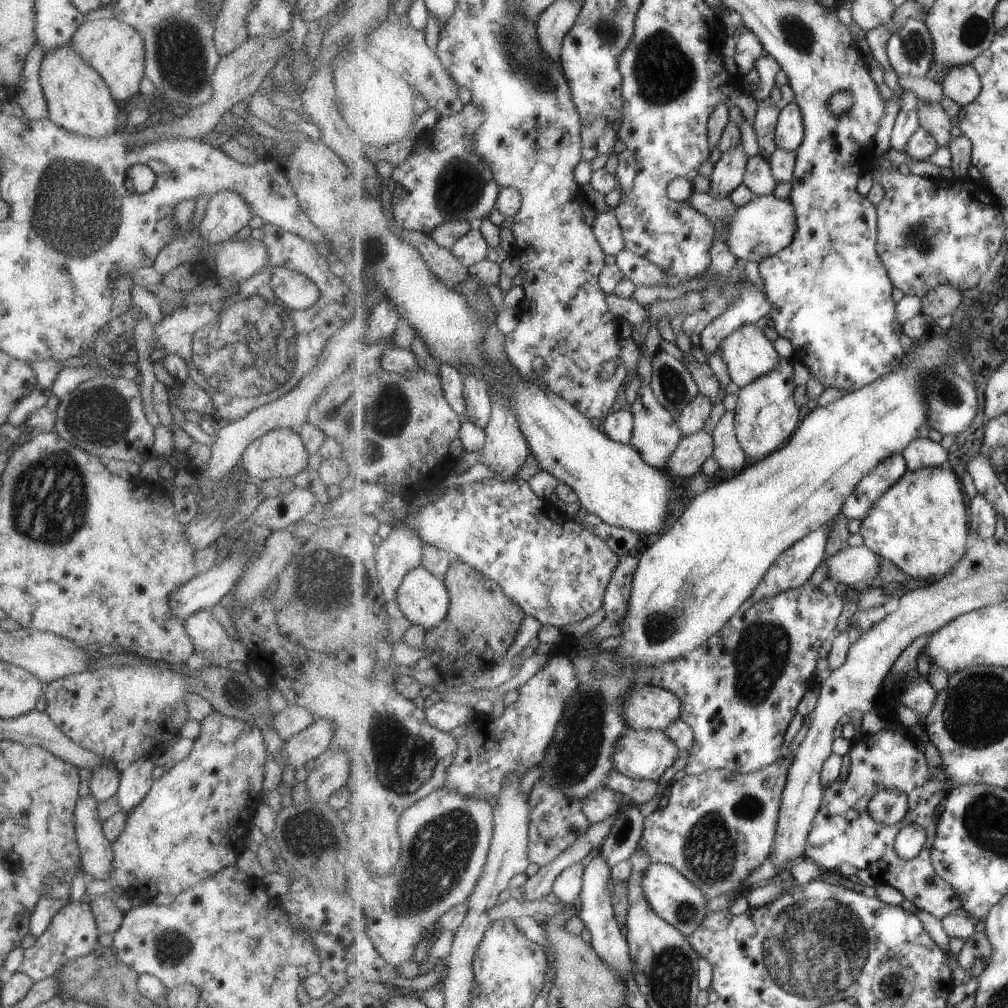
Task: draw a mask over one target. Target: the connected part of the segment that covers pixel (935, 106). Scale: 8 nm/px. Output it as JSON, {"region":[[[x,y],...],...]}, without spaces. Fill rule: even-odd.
{"region":[[[918,98],[920,127],[924,127],[938,141],[939,147],[948,146],[951,136],[951,118],[939,103],[927,103]]]}

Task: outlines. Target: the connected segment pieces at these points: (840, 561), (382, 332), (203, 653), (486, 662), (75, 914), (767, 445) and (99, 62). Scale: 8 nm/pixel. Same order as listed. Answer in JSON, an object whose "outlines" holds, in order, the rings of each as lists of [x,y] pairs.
{"outlines":[[[[867,545],[847,547],[825,560],[827,578],[834,584],[841,582],[853,588],[855,584],[871,582],[881,568],[881,557]]],[[[386,297],[381,299],[370,316],[366,342],[373,344],[381,338],[390,336],[397,330],[401,316],[394,303],[390,303]]],[[[199,610],[183,621],[183,628],[191,640],[193,652],[211,666],[223,667],[231,661],[246,663],[247,651],[211,616],[216,610]]],[[[456,557],[443,580],[449,588],[452,604],[443,623],[427,631],[423,650],[426,650],[431,666],[447,680],[452,680],[501,664],[527,616],[524,609],[508,598],[496,581]]],[[[71,900],[48,920],[45,931],[35,940],[33,947],[24,950],[20,972],[33,982],[55,975],[70,961],[92,952],[99,945],[100,934],[90,906],[87,903]]],[[[782,358],[779,368],[765,374],[737,393],[736,432],[750,464],[757,464],[773,455],[799,428],[800,406],[794,400],[796,386],[793,382],[792,362],[792,359]]],[[[115,19],[87,20],[73,32],[70,44],[73,52],[101,76],[118,104],[123,105],[138,94],[144,74],[144,46],[141,35],[134,28]]]]}

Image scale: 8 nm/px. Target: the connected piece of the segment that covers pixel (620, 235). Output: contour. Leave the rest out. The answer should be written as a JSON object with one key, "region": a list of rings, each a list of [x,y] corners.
{"region":[[[615,209],[598,212],[593,231],[607,255],[617,256],[626,249],[624,233]]]}

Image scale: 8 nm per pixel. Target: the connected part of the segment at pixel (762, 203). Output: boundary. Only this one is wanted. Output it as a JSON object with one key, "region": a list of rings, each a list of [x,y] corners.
{"region":[[[772,195],[756,197],[749,205],[739,208],[727,244],[738,260],[759,264],[765,257],[777,255],[793,243],[798,230],[797,220],[796,207],[790,197],[786,199]]]}

